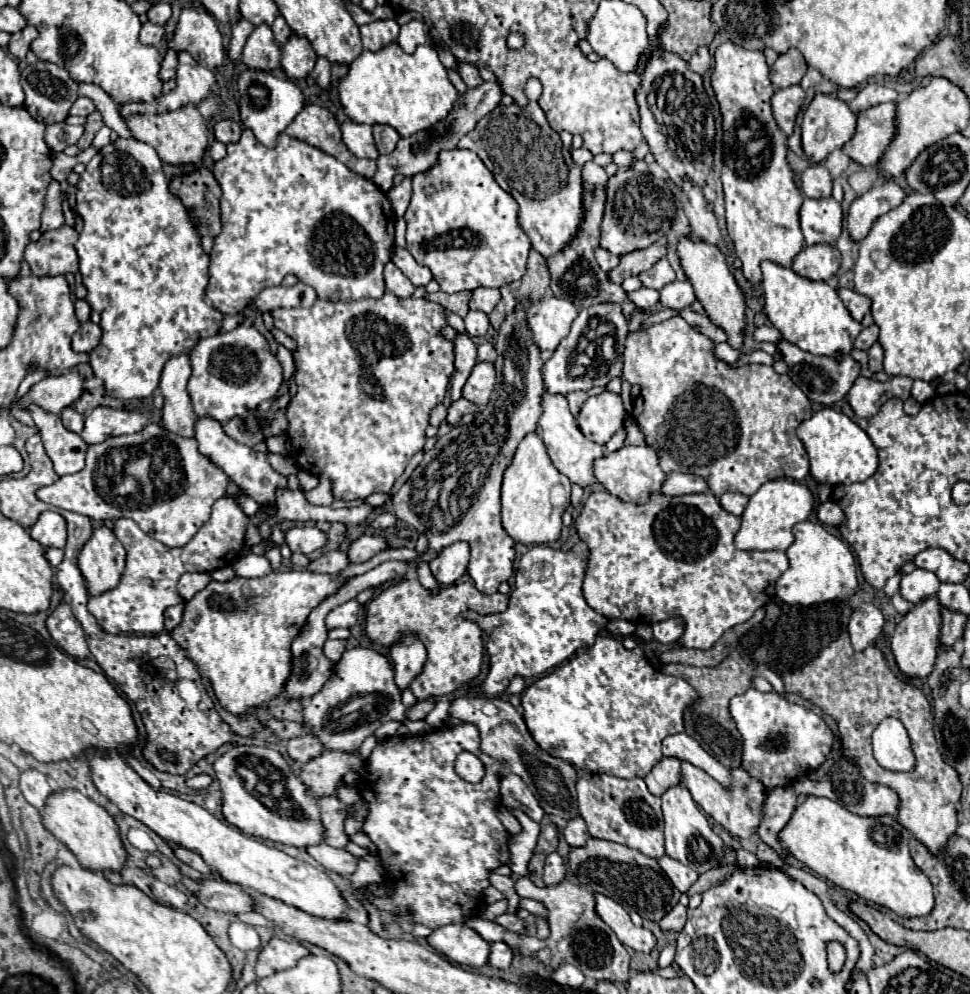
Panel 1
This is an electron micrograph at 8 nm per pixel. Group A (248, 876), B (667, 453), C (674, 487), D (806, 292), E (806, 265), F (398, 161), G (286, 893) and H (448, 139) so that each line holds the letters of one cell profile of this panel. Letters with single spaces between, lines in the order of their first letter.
A G
B
C
D
E
F H

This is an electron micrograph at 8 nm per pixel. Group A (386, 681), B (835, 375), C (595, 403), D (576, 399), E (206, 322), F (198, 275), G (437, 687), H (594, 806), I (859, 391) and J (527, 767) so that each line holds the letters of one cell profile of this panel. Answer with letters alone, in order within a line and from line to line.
A
B
C
D
E F
G
H
I
J

